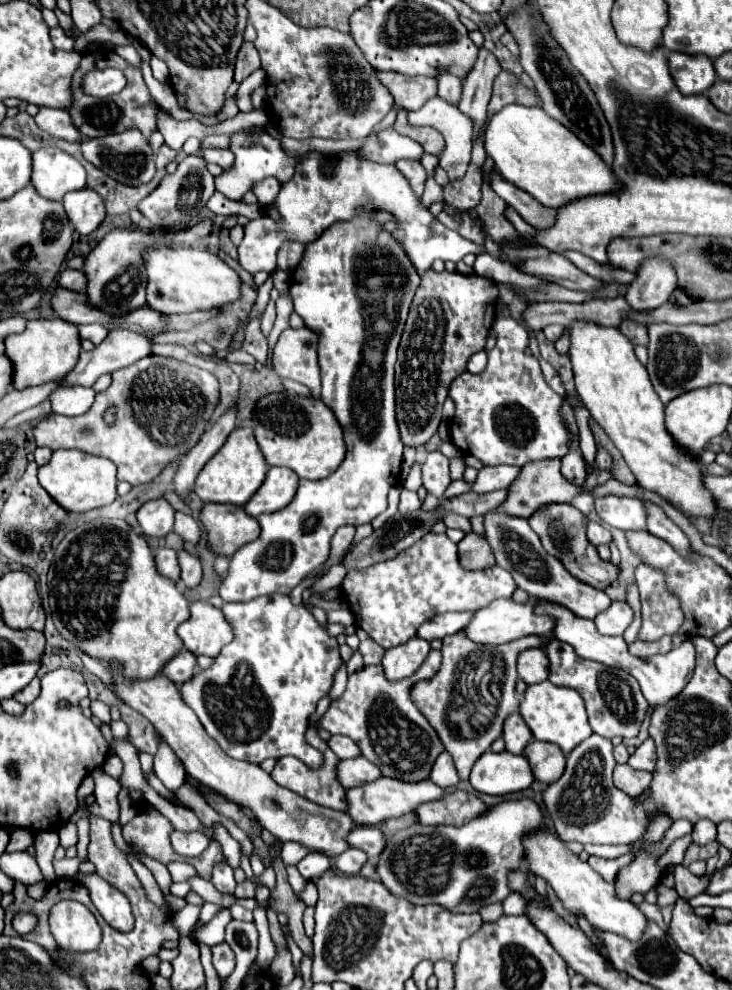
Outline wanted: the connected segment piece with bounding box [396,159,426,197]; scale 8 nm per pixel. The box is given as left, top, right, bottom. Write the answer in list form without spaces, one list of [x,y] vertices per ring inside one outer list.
[[[402,159],[402,161],[396,163],[396,167],[398,167],[398,171],[408,179],[408,183],[410,183],[414,195],[420,197],[422,191],[424,191],[424,181],[426,181],[426,171],[424,171],[424,167],[420,165],[420,161]]]

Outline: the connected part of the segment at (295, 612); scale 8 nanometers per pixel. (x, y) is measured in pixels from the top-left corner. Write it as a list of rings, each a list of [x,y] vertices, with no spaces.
[[[266,595],[246,603],[224,603],[224,617],[232,623],[234,641],[222,647],[214,665],[206,671],[200,671],[190,681],[182,685],[184,703],[196,713],[206,733],[234,759],[248,763],[262,763],[268,757],[298,757],[308,767],[316,769],[324,761],[320,751],[310,747],[304,739],[310,717],[316,711],[316,703],[332,687],[332,675],[342,663],[338,653],[338,643],[318,625],[314,615],[306,607],[292,605],[288,595]]]

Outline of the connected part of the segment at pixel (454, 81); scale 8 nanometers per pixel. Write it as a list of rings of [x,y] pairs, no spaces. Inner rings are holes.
[[[450,73],[438,75],[438,95],[448,103],[458,105],[462,95],[462,81]]]

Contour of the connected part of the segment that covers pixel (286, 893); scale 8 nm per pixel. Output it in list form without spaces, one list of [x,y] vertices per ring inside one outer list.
[[[280,857],[274,861],[274,869],[276,869],[276,885],[270,891],[268,907],[274,909],[276,913],[284,913],[288,917],[288,927],[290,927],[290,933],[292,933],[296,945],[304,953],[312,955],[312,941],[304,935],[304,929],[302,929],[302,913],[304,913],[306,905],[292,891],[288,877],[282,877],[282,871],[286,871],[286,867],[280,861]]]

